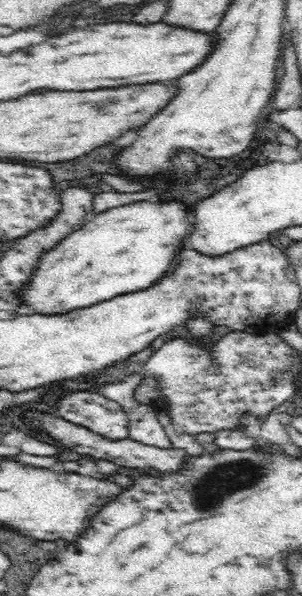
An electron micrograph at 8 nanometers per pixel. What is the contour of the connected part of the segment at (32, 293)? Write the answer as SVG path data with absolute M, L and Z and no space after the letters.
M149 200L125 204L96 215L81 230L59 240L51 250L43 250L41 258L37 260L33 284L29 284L29 288L23 292L27 306L41 314L59 314L111 300L123 293L151 288L178 264L179 252L185 249L184 242L189 232L188 212L188 206L181 201Z

